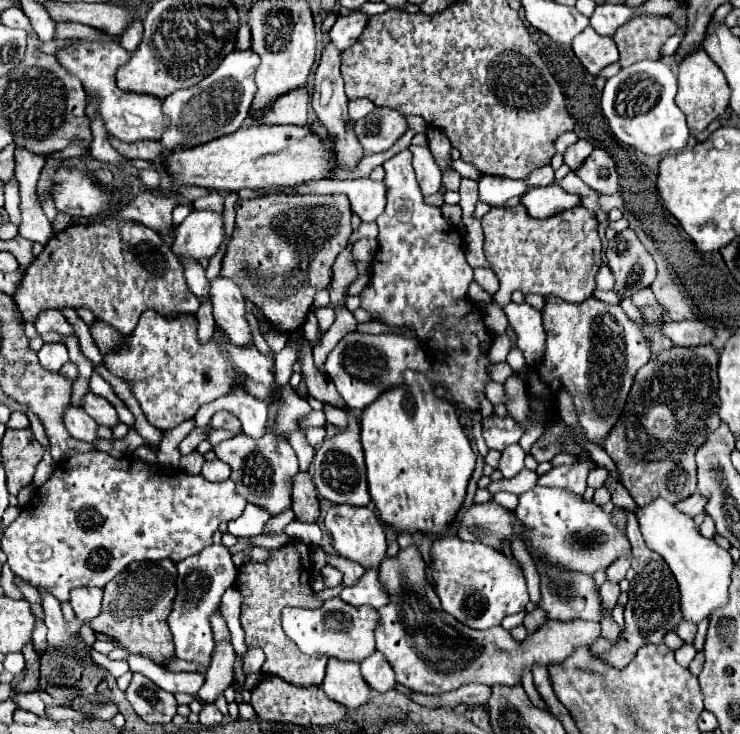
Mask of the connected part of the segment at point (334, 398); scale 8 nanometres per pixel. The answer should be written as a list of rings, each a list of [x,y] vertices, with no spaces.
[[[304,346],[298,354],[300,362],[302,362],[302,374],[306,378],[306,384],[308,384],[308,390],[310,390],[310,396],[314,396],[316,400],[324,402],[324,404],[332,404],[336,408],[342,408],[342,410],[348,410],[348,406],[342,402],[340,394],[336,392],[334,384],[330,382],[330,378],[322,376],[316,366],[314,366],[314,360],[312,360],[312,348],[310,346]]]

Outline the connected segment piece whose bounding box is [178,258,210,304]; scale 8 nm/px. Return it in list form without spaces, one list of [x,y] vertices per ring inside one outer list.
[[[178,258],[178,260],[184,268],[184,278],[186,278],[186,284],[190,286],[190,292],[198,298],[200,304],[210,302],[210,282],[204,274],[204,268],[196,262],[190,262],[188,258]]]

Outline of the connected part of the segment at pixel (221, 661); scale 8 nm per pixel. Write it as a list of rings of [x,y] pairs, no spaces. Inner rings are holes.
[[[218,642],[216,650],[212,654],[212,662],[208,666],[208,672],[206,672],[206,682],[198,692],[202,702],[214,704],[216,698],[220,698],[224,694],[224,690],[232,686],[234,660],[236,660],[236,654],[234,654],[232,644],[230,642]]]

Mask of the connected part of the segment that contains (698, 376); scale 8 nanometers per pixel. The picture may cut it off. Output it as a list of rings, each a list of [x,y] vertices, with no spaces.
[[[712,344],[682,348],[674,346],[664,350],[660,356],[654,356],[646,366],[634,376],[634,386],[628,394],[626,406],[614,424],[614,430],[602,440],[604,452],[616,464],[622,486],[630,492],[638,506],[646,506],[656,498],[664,498],[672,504],[692,496],[696,492],[696,460],[694,454],[700,442],[706,440],[714,428],[720,426],[718,418],[718,354]]]

